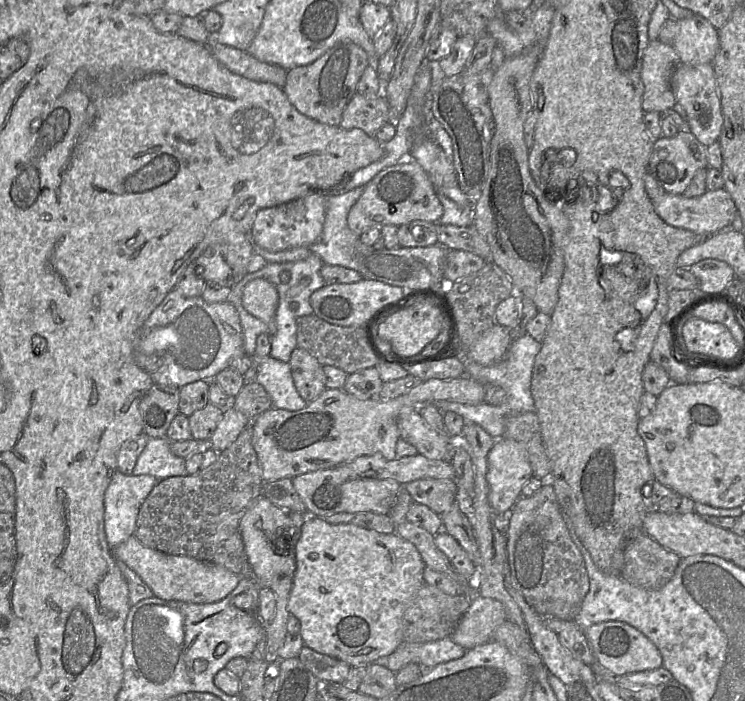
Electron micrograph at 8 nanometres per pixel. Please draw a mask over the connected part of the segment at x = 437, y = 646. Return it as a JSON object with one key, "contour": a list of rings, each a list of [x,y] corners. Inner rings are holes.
{"contour":[[[447,636],[423,643],[401,643],[383,661],[374,663],[382,663],[394,673],[397,673],[410,662],[418,663],[426,669],[430,669],[438,664],[459,659],[467,651],[464,647],[456,644],[451,636]]]}

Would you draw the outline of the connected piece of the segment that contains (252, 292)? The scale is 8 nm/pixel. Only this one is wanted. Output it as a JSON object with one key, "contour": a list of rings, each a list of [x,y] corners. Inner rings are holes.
{"contour":[[[256,278],[245,285],[242,302],[251,315],[267,324],[274,320],[279,305],[279,295],[271,282]]]}

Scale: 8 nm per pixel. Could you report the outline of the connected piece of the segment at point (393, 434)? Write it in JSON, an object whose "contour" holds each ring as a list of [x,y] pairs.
{"contour":[[[466,375],[447,380],[430,379],[390,400],[362,400],[343,389],[326,389],[304,409],[290,411],[271,407],[257,416],[250,424],[252,444],[264,482],[332,468],[360,456],[379,455],[394,460],[397,458],[396,443],[400,439],[397,417],[403,408],[419,408],[438,401],[476,405],[484,403],[484,397],[484,385]]]}

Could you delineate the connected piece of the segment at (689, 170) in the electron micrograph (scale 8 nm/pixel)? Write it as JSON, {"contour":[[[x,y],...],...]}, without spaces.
{"contour":[[[681,130],[673,137],[660,136],[654,140],[647,172],[665,193],[683,195],[697,171],[708,167],[707,147],[701,144],[690,130]]]}

